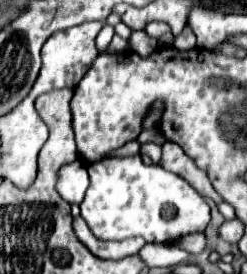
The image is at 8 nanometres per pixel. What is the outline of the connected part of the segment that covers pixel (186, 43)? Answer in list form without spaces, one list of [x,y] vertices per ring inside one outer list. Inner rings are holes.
[[[186,24],[183,32],[175,38],[174,46],[181,51],[196,47],[196,36],[188,24]]]

